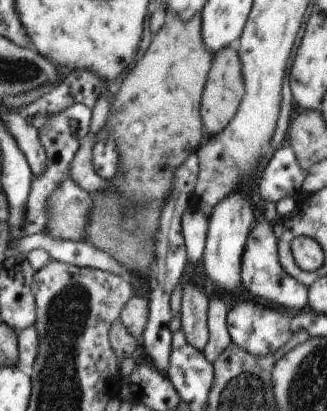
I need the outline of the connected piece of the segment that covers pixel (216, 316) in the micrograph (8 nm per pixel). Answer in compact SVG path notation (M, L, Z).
M212 298L208 300L208 342L204 348L204 358L208 364L214 364L216 358L232 344L226 326L226 298Z

